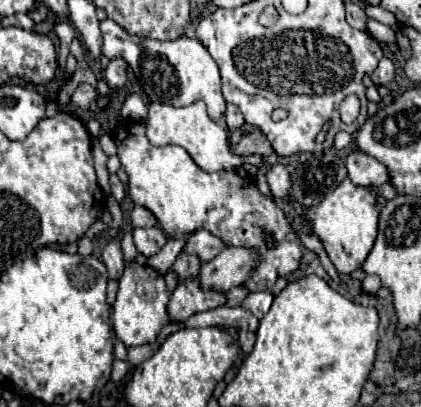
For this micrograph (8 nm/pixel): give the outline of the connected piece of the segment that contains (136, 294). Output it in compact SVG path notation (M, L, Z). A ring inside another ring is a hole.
M129 262L125 266L123 276L119 278L117 300L115 300L113 312L111 312L111 324L113 324L113 332L115 332L117 340L121 340L127 348L155 342L161 328L171 322L169 312L167 312L169 296L171 296L171 292L167 290L163 274L159 274L151 266L141 266L137 262Z

